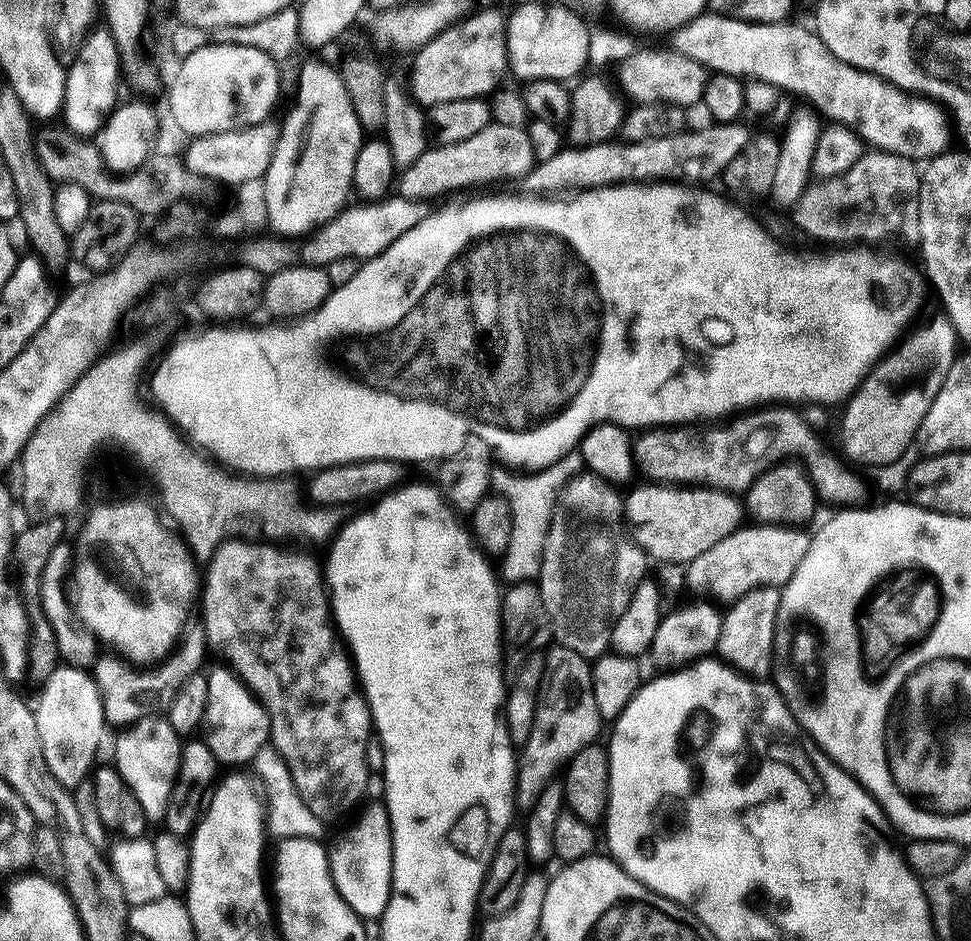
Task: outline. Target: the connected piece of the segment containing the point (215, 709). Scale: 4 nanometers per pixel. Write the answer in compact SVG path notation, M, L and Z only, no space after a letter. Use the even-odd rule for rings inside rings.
M219 667L207 673L210 694L206 698L202 739L214 754L217 765L251 765L256 759L258 750L262 750L269 743L268 715L239 676L227 667Z

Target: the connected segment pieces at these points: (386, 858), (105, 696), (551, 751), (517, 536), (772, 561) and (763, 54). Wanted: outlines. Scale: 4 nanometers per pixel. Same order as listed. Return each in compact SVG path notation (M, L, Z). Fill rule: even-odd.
M365 803L359 809L360 817L333 842L332 848L330 844L327 849L328 865L338 894L356 911L357 916L368 922L384 915L384 907L388 904L388 896L392 893L392 823L388 817L387 803L379 803Z
M194 626L184 634L179 646L167 662L155 670L137 670L115 655L101 655L92 665L90 675L100 691L105 721L111 727L113 724L116 730L124 730L144 720L163 717L170 710L180 685L203 669L200 667L204 664L204 655L209 655L209 652L210 645L204 639L203 627L196 626L195 628ZM135 670L140 672L135 672Z
M552 646L552 649L546 652L546 675L540 699L536 702L534 726L530 730L530 738L518 752L515 803L519 807L521 804L521 809L524 810L531 808L532 803L542 794L542 790L546 790L546 786L561 775L562 769L572 761L574 754L578 754L578 750L582 750L588 744L597 743L596 735L599 734L600 727L602 721L598 714L598 706L594 706L592 664L574 650L563 646Z
M573 450L565 454L558 462L549 468L529 471L527 474L517 474L512 470L500 470L491 477L491 487L495 495L509 504L509 514L512 516L509 548L505 550L500 560L498 572L505 581L520 582L532 578L540 571L544 543L552 525L552 515L556 513L557 503L574 476L585 471L584 458L579 451Z
M770 524L753 525L752 528L741 526L732 532L722 542L714 542L706 554L698 554L686 565L688 572L688 584L696 592L705 592L713 601L725 600L731 602L742 598L750 590L755 588L766 588L769 586L783 586L794 574L802 562L802 558L808 553L808 547L812 544L812 536L804 533L794 526L773 526Z
M727 14L708 15L695 16L693 20L671 33L670 44L678 54L686 54L686 58L698 62L704 69L716 74L762 80L775 85L781 93L791 94L793 97L809 96L813 100L811 103L825 117L829 116L827 118L829 121L855 128L865 145L873 149L893 152L917 162L927 162L932 157L941 156L943 152L949 151L951 144L948 143L952 140L952 132L954 136L954 128L950 123L949 113L943 107L940 109L934 101L928 100L932 98L927 95L905 91L899 85L883 80L881 76L863 72L842 62L834 54L830 54L822 38L816 35L811 27L803 28L800 24L792 24L793 22L757 24Z

